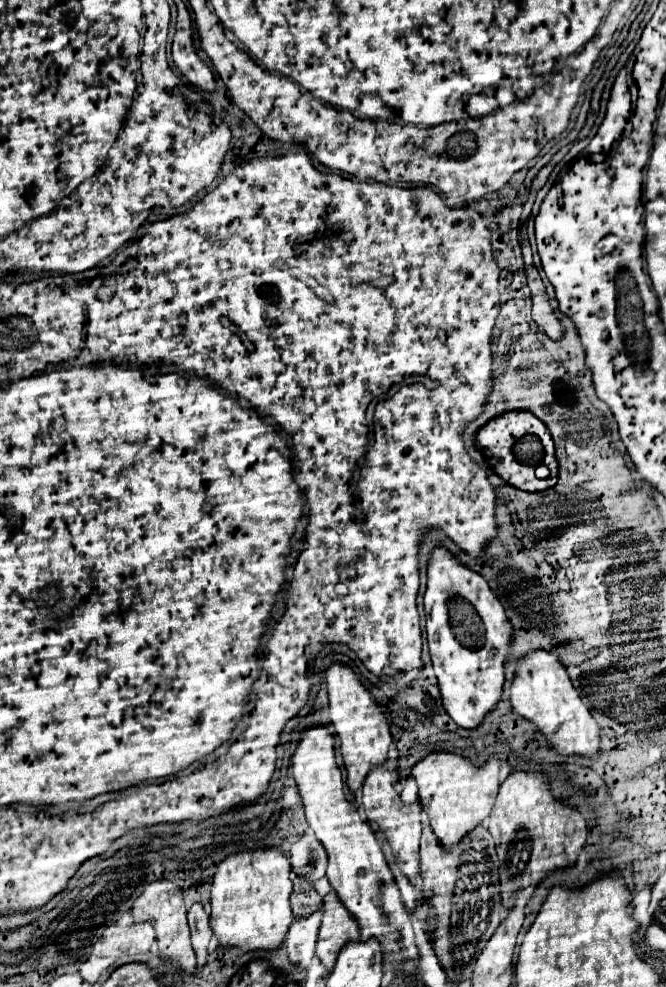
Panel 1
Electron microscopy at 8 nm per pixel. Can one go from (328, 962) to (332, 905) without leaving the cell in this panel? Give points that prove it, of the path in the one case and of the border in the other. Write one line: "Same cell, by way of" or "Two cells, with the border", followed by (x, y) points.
Same cell, by way of (323, 952), (332, 942)

